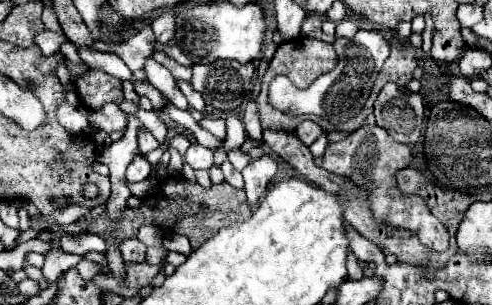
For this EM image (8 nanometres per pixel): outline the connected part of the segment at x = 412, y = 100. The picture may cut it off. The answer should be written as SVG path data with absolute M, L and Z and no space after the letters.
M387 82L375 100L375 120L401 144L415 144L425 131L425 103L421 94L411 94L393 82Z

